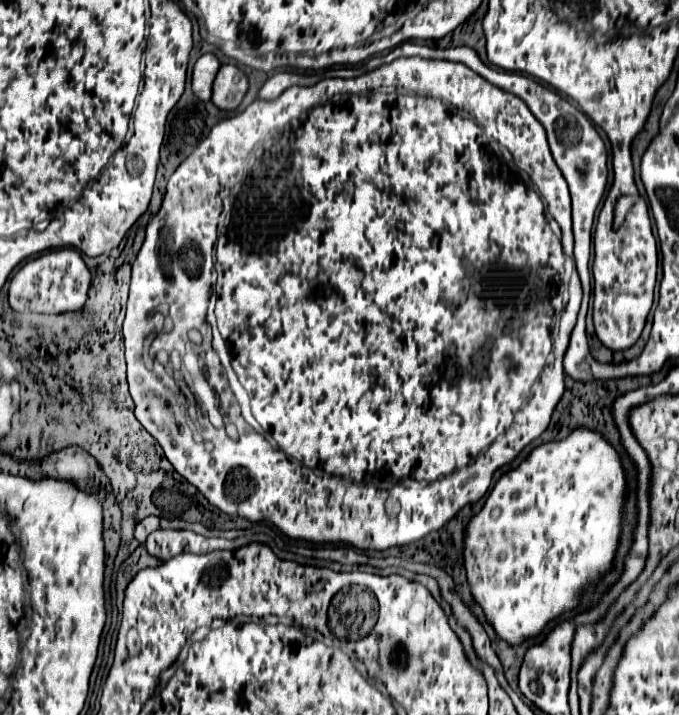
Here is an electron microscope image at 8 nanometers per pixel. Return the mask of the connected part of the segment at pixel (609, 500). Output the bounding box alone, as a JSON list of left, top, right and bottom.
[464,429,624,645]

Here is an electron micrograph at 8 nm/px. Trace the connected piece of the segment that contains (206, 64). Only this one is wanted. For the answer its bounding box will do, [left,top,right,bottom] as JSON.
[192,53,222,101]

